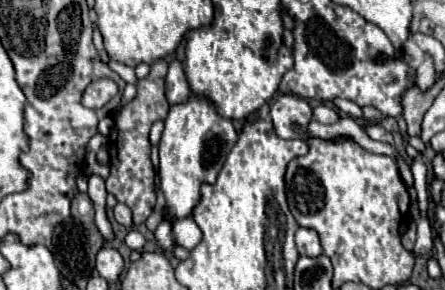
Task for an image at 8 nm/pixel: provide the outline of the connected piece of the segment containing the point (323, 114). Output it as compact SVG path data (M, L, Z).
M318 104L316 108L314 108L314 116L312 116L312 120L318 120L318 122L322 122L322 124L332 124L332 122L336 122L340 116L338 116L338 110L334 110L332 108L332 104Z

